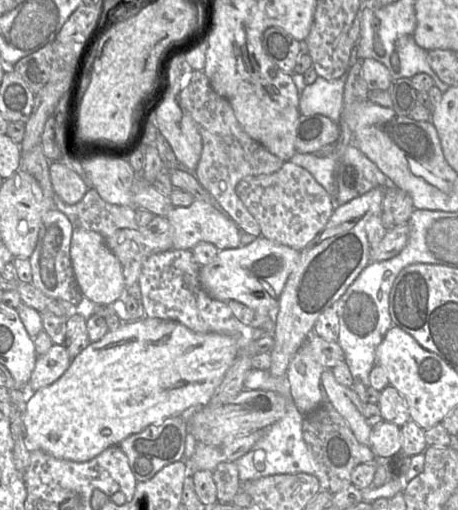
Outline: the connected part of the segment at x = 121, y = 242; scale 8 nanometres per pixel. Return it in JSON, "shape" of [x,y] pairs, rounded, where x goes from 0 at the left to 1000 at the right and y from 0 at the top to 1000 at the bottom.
{"shape":[[[205,369],[190,371],[181,388],[166,400],[166,406],[168,406],[168,437],[166,437],[164,445],[177,445],[181,449],[207,453],[227,467],[231,480],[245,492],[245,496],[255,504],[255,508],[262,512],[262,516],[266,520],[277,578],[290,580],[299,588],[299,596],[303,592],[310,592],[310,576],[308,576],[306,561],[301,557],[301,545],[303,545],[312,516],[325,502],[330,502],[334,498],[378,488],[380,451],[378,451],[378,445],[371,439],[369,431],[360,424],[338,422],[334,425],[334,429],[319,443],[308,445],[297,437],[297,431],[295,431],[295,420],[297,420],[295,408],[306,408],[306,406],[284,406],[284,404],[264,404],[264,402],[240,400],[240,398],[231,396],[229,392],[225,392],[225,388],[214,380],[214,376]]]}

